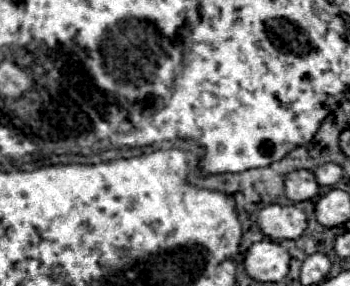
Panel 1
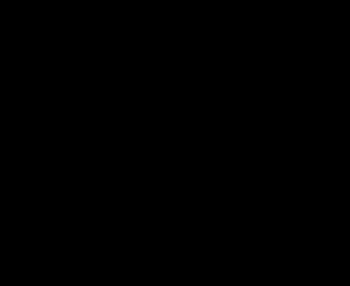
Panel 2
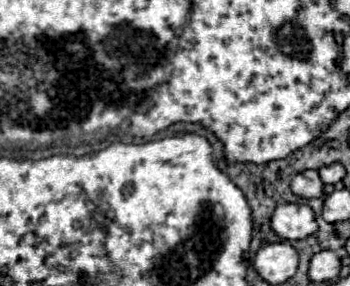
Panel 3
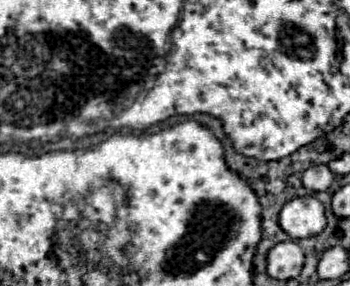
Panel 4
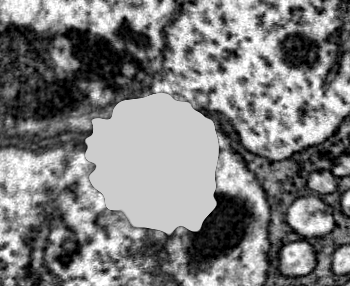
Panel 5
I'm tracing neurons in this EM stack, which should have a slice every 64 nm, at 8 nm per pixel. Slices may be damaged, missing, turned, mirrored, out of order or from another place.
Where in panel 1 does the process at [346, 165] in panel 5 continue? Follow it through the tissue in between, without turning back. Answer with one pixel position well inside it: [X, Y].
[330, 174]

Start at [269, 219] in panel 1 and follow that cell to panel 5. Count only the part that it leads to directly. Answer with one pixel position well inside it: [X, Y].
[311, 217]

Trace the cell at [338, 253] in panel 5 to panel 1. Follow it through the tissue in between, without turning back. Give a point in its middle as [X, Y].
[316, 267]

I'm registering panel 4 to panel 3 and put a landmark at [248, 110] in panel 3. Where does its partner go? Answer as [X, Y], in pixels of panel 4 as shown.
[251, 108]

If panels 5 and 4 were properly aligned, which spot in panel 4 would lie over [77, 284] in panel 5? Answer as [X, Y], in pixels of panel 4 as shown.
[80, 279]

